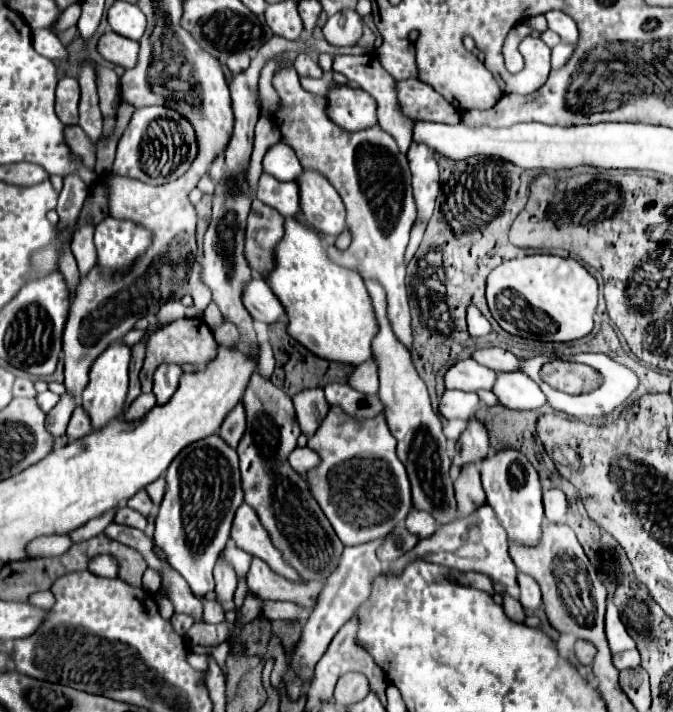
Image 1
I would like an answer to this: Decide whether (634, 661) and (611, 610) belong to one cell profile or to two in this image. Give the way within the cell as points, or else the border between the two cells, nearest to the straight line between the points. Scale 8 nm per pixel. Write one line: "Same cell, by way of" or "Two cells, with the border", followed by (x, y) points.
Two cells, with the border (613, 654), (620, 654), (621, 652), (636, 648)

